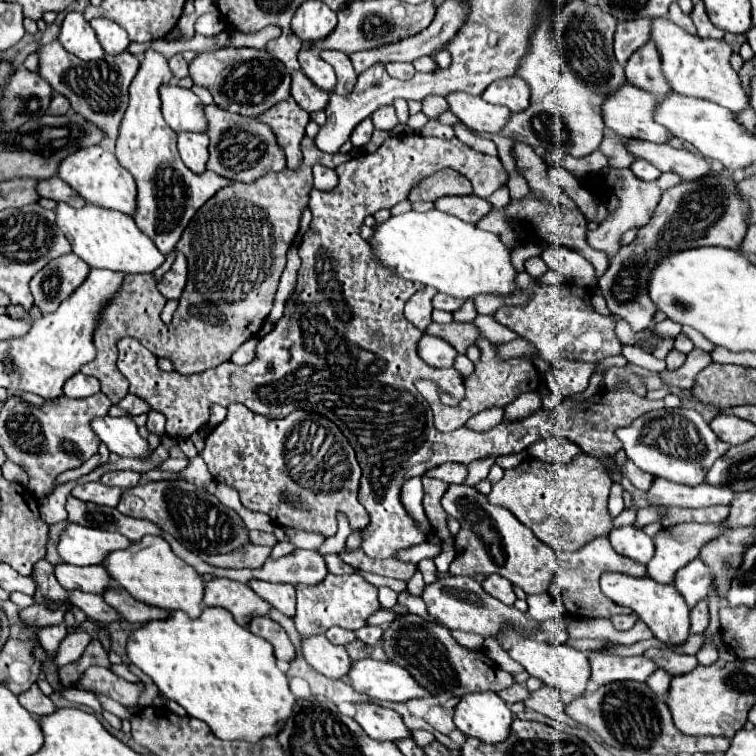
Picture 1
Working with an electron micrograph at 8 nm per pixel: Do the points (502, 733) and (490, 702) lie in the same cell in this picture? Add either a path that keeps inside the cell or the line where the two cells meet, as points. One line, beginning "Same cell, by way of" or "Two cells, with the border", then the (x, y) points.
Same cell, by way of (495, 718)

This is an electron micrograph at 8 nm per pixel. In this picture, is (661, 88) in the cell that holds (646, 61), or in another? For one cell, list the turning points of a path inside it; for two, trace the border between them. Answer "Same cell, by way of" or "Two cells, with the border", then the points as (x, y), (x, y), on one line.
Same cell, by way of (657, 74)

